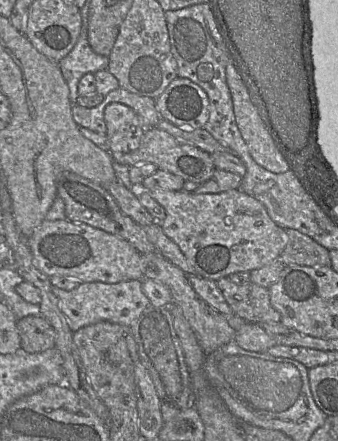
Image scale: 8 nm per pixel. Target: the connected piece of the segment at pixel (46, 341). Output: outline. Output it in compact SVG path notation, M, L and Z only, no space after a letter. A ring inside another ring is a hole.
M25 316L17 320L20 348L27 353L39 353L55 347L55 333L41 316Z

